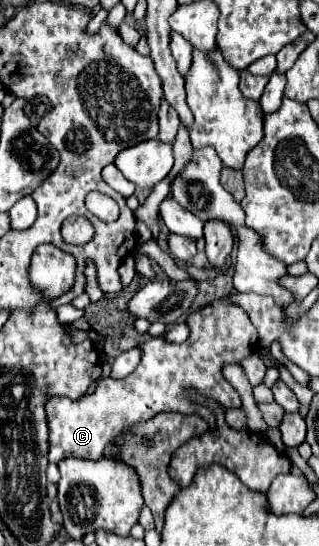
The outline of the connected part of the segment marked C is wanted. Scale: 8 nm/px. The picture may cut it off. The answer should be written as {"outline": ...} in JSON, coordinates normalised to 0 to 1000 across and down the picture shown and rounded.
{"outline":[[[680,548],[661,559],[643,559],[630,570],[592,573],[580,588],[599,603],[586,628],[530,628],[530,625],[517,625],[517,617],[461,621],[455,628],[436,632],[436,639],[442,639],[436,672],[411,687],[398,687],[386,698],[348,698],[342,690],[317,694],[304,701],[298,716],[285,723],[266,723],[248,734],[223,734],[210,727],[160,727],[147,734],[141,749],[147,749],[147,771],[154,771],[154,811],[160,811],[154,844],[160,848],[185,848],[191,841],[210,841],[210,837],[260,837],[260,841],[367,837],[373,833],[367,804],[392,789],[404,789],[423,775],[467,771],[511,753],[555,753],[574,760],[624,760],[655,775],[661,786],[674,786],[674,767],[643,745],[605,742],[586,731],[574,731],[574,716],[586,709],[611,709],[624,720],[687,734],[705,749],[749,749],[755,745],[749,720],[699,690],[699,672],[712,665],[743,665],[743,661],[768,658],[774,650],[787,650],[793,643],[806,643],[806,606],[781,588],[774,570],[737,555],[712,555],[712,548]]]}

